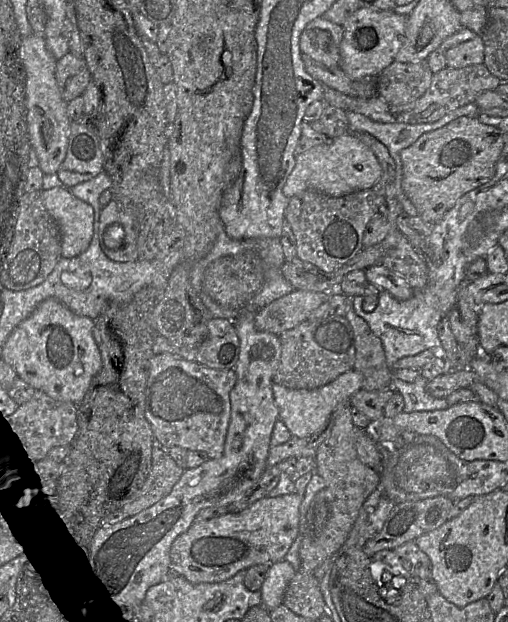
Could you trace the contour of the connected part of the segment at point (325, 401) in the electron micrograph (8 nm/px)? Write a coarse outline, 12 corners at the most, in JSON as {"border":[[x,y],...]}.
{"border":[[350,370],[317,389],[273,382],[279,419],[311,438],[363,386]]}

